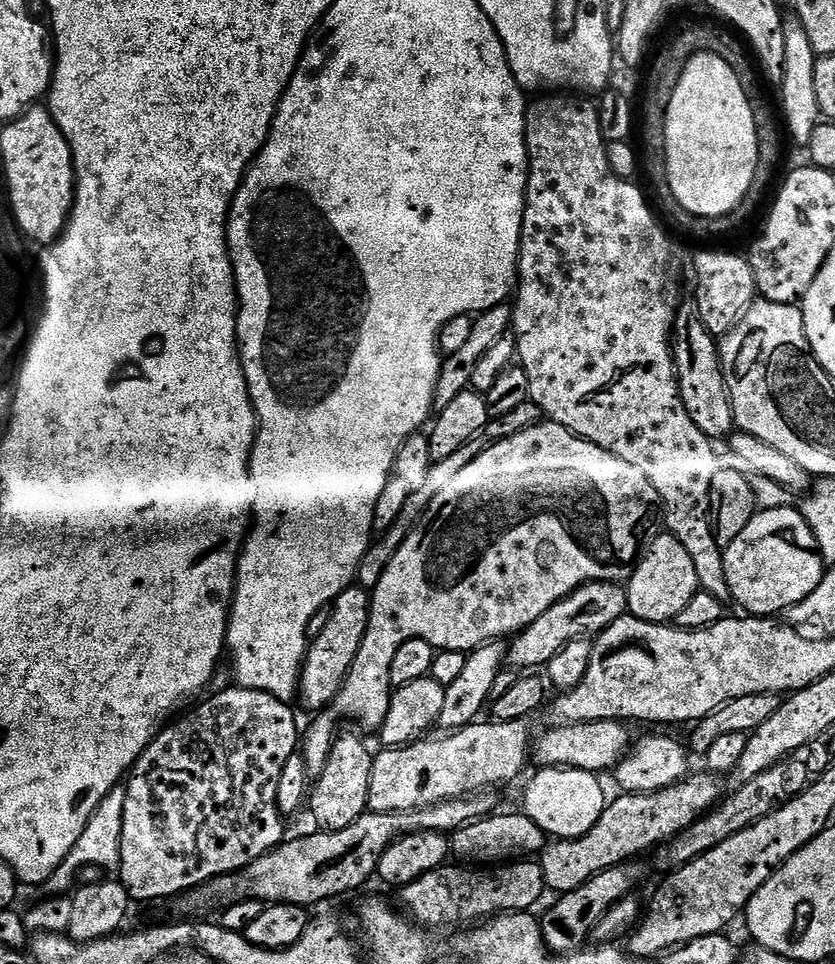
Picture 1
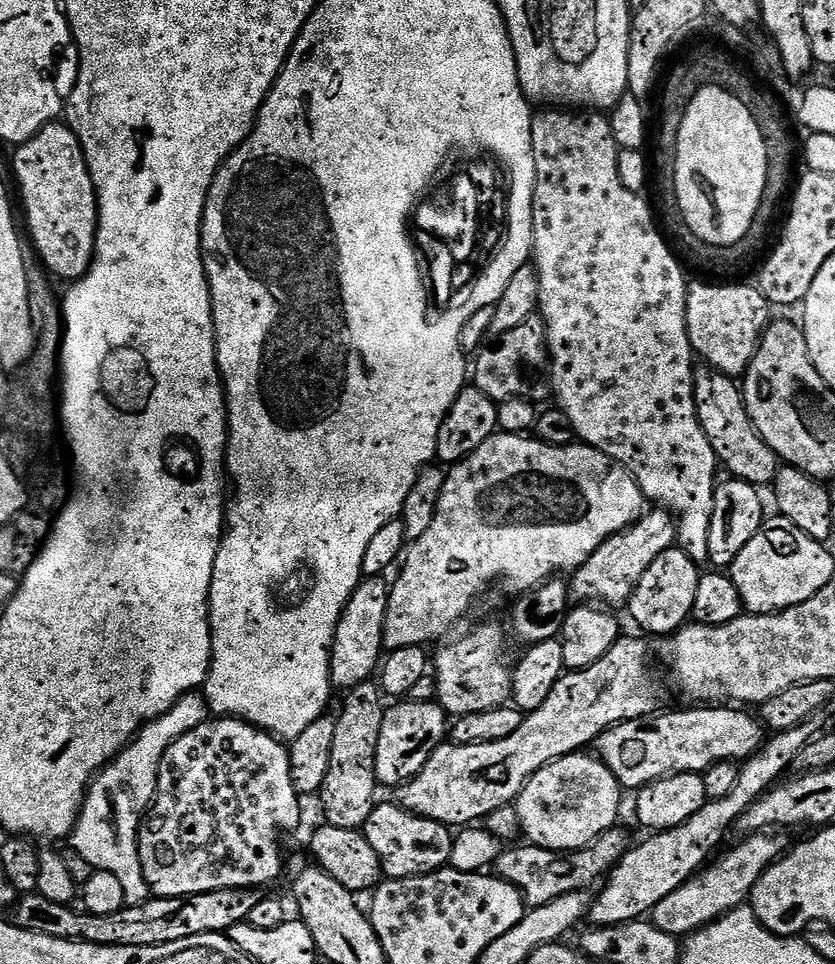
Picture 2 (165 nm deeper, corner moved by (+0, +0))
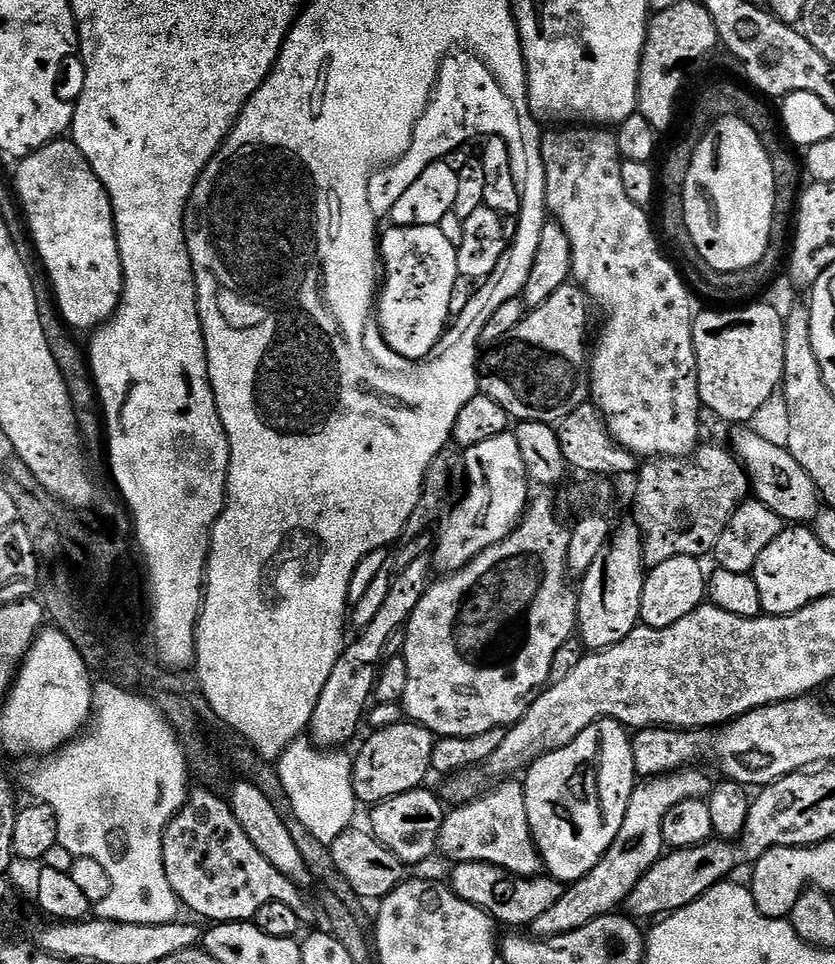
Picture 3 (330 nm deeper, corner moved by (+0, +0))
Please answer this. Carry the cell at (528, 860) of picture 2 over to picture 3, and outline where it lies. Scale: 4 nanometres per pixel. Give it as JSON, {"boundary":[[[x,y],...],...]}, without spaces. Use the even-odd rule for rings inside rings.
{"boundary":[[[462,862],[452,864],[452,880],[450,887],[462,902],[470,902],[470,906],[478,906],[486,915],[492,917],[497,925],[509,924],[509,929],[527,929],[541,914],[546,914],[558,898],[562,898],[565,885],[555,880],[553,876],[515,876],[510,870],[502,870],[486,862]]]}

